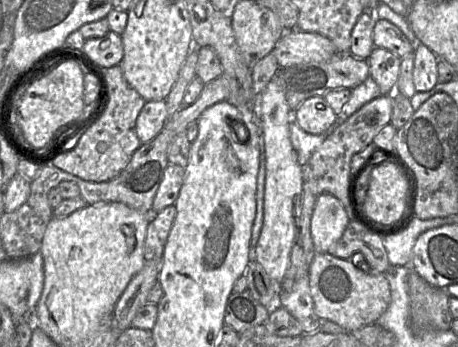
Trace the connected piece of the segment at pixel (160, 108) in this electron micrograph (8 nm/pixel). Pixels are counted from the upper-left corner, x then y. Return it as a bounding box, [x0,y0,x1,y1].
[136,101,169,144]

